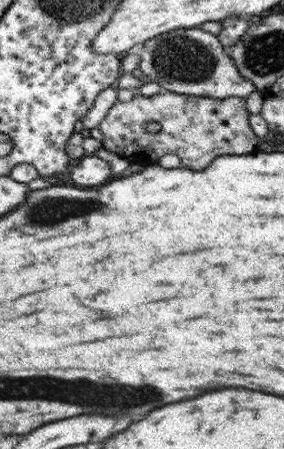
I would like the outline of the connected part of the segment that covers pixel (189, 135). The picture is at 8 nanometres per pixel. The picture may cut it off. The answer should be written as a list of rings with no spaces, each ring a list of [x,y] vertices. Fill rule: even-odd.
[[[166,91],[146,97],[135,93],[131,101],[115,101],[97,128],[102,132],[102,147],[126,159],[130,164],[138,163],[148,166],[156,164],[163,155],[174,153],[180,158],[182,168],[200,171],[221,155],[252,154],[258,145],[259,137],[252,131],[249,124],[249,114],[244,98],[214,99]],[[154,121],[162,126],[160,132],[156,134],[146,132],[146,124]]]

